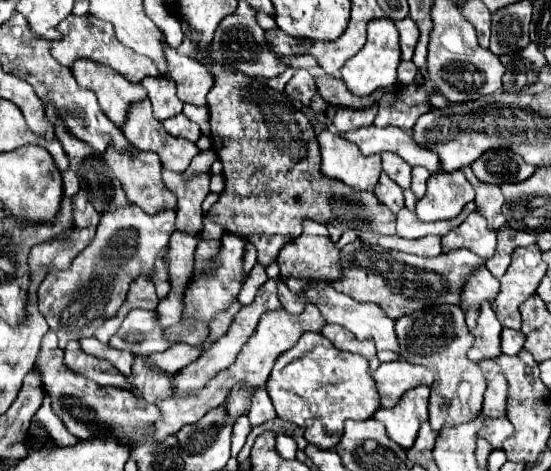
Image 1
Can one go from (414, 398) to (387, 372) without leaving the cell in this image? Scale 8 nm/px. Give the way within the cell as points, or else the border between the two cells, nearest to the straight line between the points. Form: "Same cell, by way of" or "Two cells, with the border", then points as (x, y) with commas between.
Two cells, with the border (381, 408), (394, 407), (399, 402), (399, 399), (405, 394), (405, 391), (409, 391), (409, 389), (414, 389), (415, 387), (421, 385), (430, 386)

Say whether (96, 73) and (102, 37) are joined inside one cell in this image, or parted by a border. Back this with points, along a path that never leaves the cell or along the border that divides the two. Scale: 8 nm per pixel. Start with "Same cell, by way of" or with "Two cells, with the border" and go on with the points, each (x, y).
Two cells, with the border (70, 68), (74, 60), (78, 58), (92, 59), (94, 62), (112, 67), (117, 73), (121, 73), (121, 75), (129, 79), (129, 81), (140, 83)

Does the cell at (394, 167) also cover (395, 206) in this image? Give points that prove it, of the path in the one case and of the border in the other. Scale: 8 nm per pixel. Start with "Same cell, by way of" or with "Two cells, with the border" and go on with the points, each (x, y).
Two cells, with the border (382, 172), (385, 172), (404, 190)

